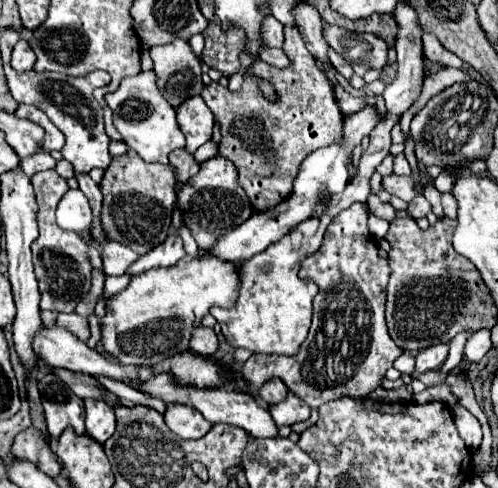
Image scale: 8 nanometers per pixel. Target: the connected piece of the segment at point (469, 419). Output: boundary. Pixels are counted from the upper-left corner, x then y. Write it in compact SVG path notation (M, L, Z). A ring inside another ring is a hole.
M456 404L456 406L452 406L452 418L454 418L458 434L466 442L466 446L470 450L478 448L482 442L482 426L476 420L476 416L470 414L466 408L462 408L460 404Z

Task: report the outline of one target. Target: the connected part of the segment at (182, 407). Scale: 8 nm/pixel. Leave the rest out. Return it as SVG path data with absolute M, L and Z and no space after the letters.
M166 404L166 426L180 438L202 438L212 424L190 404Z

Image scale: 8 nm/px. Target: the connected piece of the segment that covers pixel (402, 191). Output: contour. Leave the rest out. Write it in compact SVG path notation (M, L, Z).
M392 174L392 176L384 178L384 190L398 196L398 198L402 198L402 200L406 200L406 202L420 196L412 176L396 176L396 174Z

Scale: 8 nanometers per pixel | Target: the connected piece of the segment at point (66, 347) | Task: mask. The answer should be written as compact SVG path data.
M52 326L52 328L42 328L36 336L34 336L34 342L32 342L32 348L34 348L34 354L48 366L60 366L60 368L68 368L68 370L78 370L78 372L84 372L84 374L102 374L102 376L108 376L108 378L118 378L118 376L130 376L134 380L140 382L138 378L138 368L130 368L130 366L122 366L114 360L110 360L108 356L104 354L98 354L96 350L90 350L84 342L80 342L74 334L70 334L68 330L64 328L58 328L58 326Z

